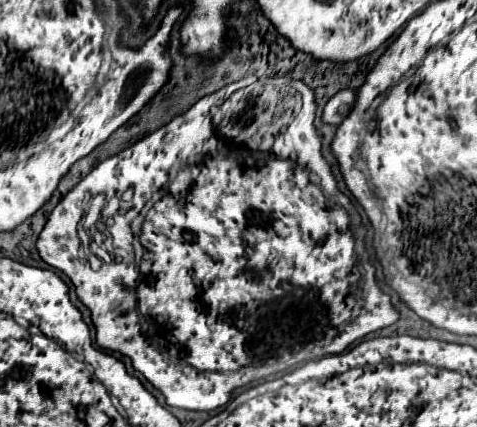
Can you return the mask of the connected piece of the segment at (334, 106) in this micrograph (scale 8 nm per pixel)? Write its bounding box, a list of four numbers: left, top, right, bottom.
[322,89,356,125]

